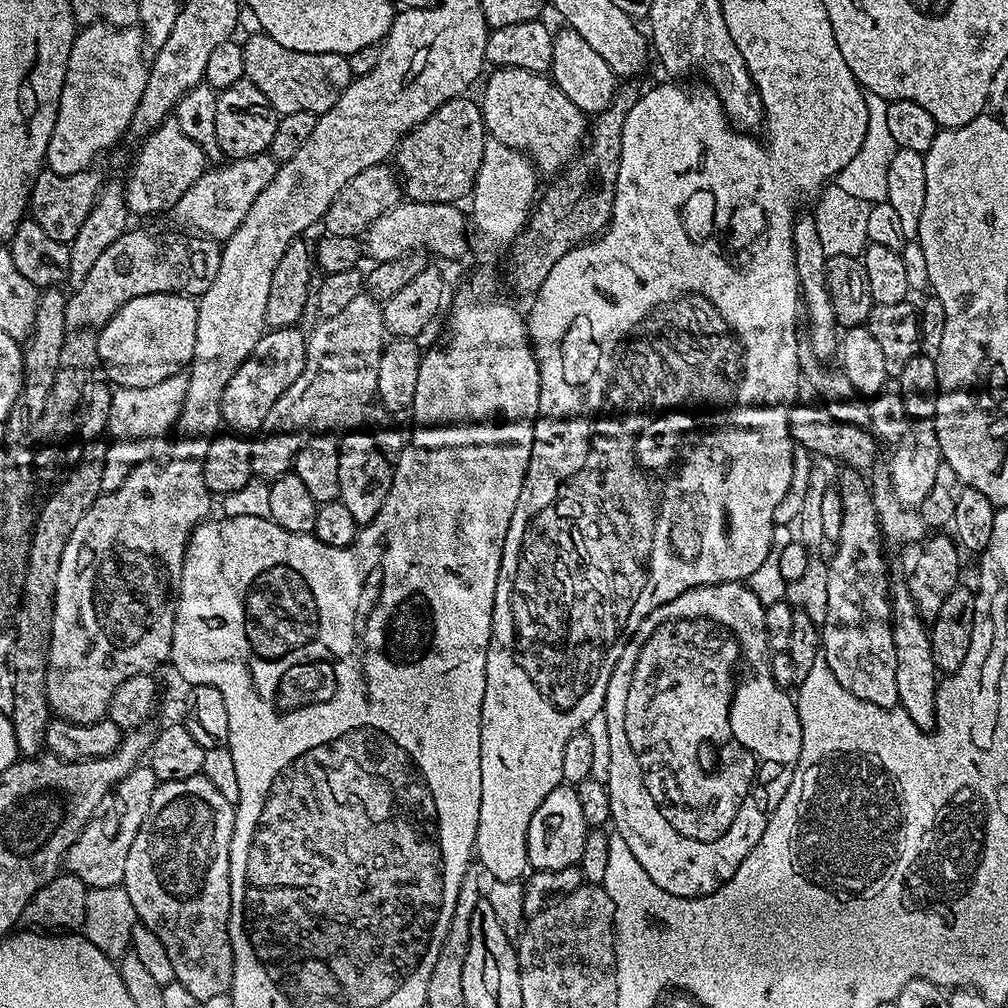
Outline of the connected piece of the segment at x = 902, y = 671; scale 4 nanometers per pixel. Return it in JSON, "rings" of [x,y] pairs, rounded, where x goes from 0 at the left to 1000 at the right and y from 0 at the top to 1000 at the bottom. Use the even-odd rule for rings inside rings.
{"rings":[[[886,578],[883,583],[885,597],[885,624],[887,625],[887,649],[891,652],[891,692],[892,702],[903,708],[907,720],[916,726],[924,727],[929,721],[929,684],[931,668],[922,620],[911,609],[911,601],[901,588],[900,578]]]}

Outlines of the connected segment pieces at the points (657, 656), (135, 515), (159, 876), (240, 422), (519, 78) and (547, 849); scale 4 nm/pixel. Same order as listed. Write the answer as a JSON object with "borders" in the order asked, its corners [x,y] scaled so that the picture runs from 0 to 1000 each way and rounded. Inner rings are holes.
{"borders":[[[[738,577],[705,579],[681,585],[681,589],[673,589],[673,593],[653,601],[653,605],[649,605],[637,621],[633,621],[621,645],[617,645],[617,653],[613,653],[613,661],[609,661],[609,669],[605,669],[605,677],[601,681],[598,704],[602,727],[605,728],[605,764],[601,775],[607,806],[605,817],[611,820],[608,821],[610,828],[616,829],[621,839],[625,839],[625,847],[633,851],[633,859],[637,859],[637,863],[641,863],[641,867],[657,879],[657,883],[670,889],[703,889],[726,870],[732,859],[736,859],[736,851],[752,839],[766,805],[772,796],[776,796],[796,748],[796,720],[792,716],[789,693],[770,680],[764,665],[759,602],[752,597],[752,593],[748,593]]],[[[167,456],[164,460],[136,460],[129,470],[117,482],[117,486],[103,488],[85,506],[85,511],[77,522],[73,522],[73,530],[69,530],[69,538],[65,538],[65,546],[62,546],[62,558],[58,561],[58,581],[54,593],[54,617],[52,632],[48,646],[48,668],[46,669],[46,688],[49,703],[59,713],[67,714],[71,718],[92,718],[104,713],[109,700],[109,692],[113,692],[113,685],[125,677],[125,673],[133,673],[133,669],[154,668],[158,659],[166,660],[171,650],[171,630],[173,629],[173,613],[175,612],[175,592],[179,586],[181,573],[181,558],[187,545],[187,536],[190,528],[203,516],[207,515],[210,504],[211,489],[207,488],[202,473],[202,461],[194,456]]],[[[202,770],[185,772],[181,776],[159,776],[156,777],[153,784],[153,792],[149,792],[149,808],[141,815],[141,823],[137,823],[137,831],[133,831],[133,839],[129,839],[129,848],[125,850],[125,867],[121,879],[125,883],[125,887],[129,887],[129,896],[133,898],[136,914],[149,923],[153,923],[153,927],[157,927],[157,935],[161,935],[161,938],[165,938],[169,958],[173,958],[174,975],[185,978],[185,982],[188,982],[188,986],[192,986],[192,990],[201,993],[213,990],[215,986],[226,984],[230,979],[232,950],[228,938],[226,916],[230,902],[228,895],[228,835],[233,818],[234,803],[232,799],[224,796],[224,792],[220,792],[220,788],[216,788],[216,784],[212,784],[212,780],[208,780],[208,776],[204,776]]],[[[297,324],[272,325],[263,328],[262,334],[252,343],[248,355],[232,367],[232,375],[228,375],[224,387],[220,391],[218,416],[227,421],[234,431],[250,431],[262,421],[262,416],[270,413],[270,405],[292,383],[292,375],[300,371],[300,363],[304,363],[306,338]]],[[[494,67],[483,75],[479,80],[480,99],[475,100],[483,134],[520,152],[533,172],[555,172],[580,142],[581,112],[565,101],[543,74],[517,67]]],[[[557,780],[542,788],[538,800],[530,804],[530,812],[526,812],[524,820],[524,860],[528,863],[558,863],[570,861],[577,851],[577,839],[581,839],[581,831],[585,820],[577,808],[577,796],[574,785],[567,780]]]]}

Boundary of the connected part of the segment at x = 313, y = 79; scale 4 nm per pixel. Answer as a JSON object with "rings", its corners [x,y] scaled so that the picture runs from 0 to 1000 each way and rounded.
{"rings":[[[255,34],[241,41],[242,73],[245,79],[268,101],[276,113],[292,113],[296,109],[319,112],[327,109],[335,97],[349,84],[350,74],[344,56],[334,52],[297,52],[276,46],[272,38]]]}

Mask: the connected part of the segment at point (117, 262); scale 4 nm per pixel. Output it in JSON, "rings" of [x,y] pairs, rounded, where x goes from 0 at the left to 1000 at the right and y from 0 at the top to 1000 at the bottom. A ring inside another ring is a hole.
{"rings":[[[128,228],[123,230],[121,236],[113,240],[113,244],[107,245],[97,255],[97,260],[93,260],[89,272],[85,272],[82,280],[70,287],[71,290],[67,294],[63,309],[68,326],[98,327],[105,319],[109,319],[109,315],[113,315],[117,308],[121,308],[121,304],[125,304],[125,300],[133,296],[141,296],[145,292],[172,290],[175,294],[197,296],[204,288],[208,288],[208,280],[216,276],[219,243],[207,234],[188,232],[183,228],[174,229],[134,230],[134,228]]]}

